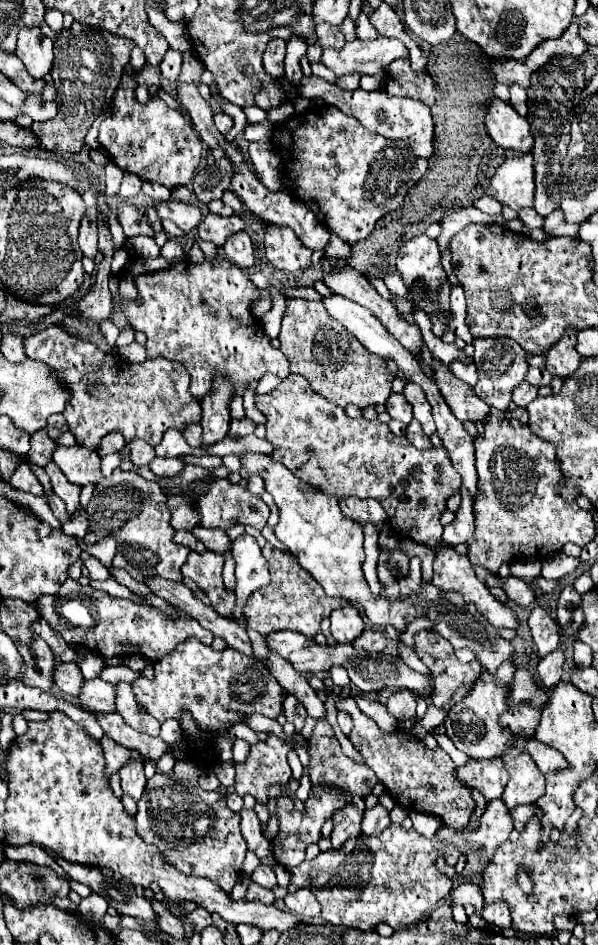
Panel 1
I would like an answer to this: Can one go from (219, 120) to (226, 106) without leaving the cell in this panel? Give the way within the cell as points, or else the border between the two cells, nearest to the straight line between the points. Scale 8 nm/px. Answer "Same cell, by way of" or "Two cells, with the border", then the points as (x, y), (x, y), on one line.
Two cells, with the border (218, 109), (222, 110), (223, 113), (230, 115), (234, 119), (233, 129), (231, 129), (225, 136)

